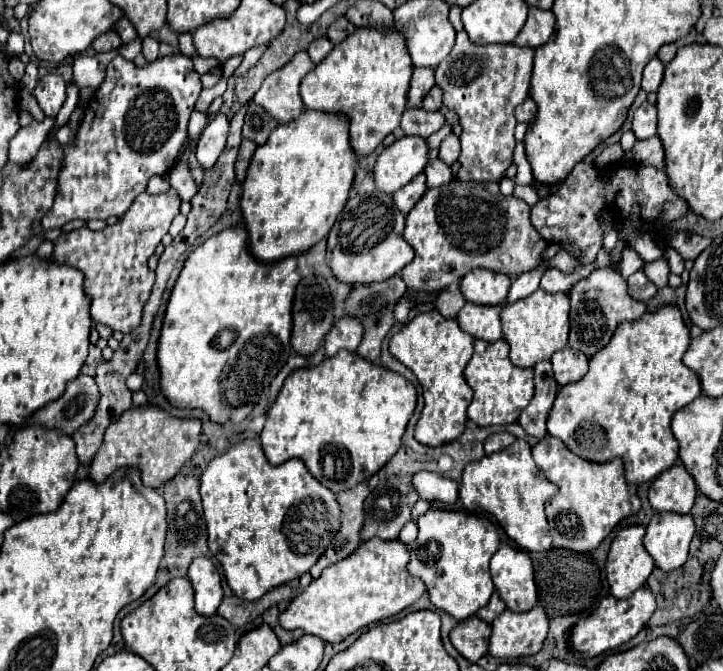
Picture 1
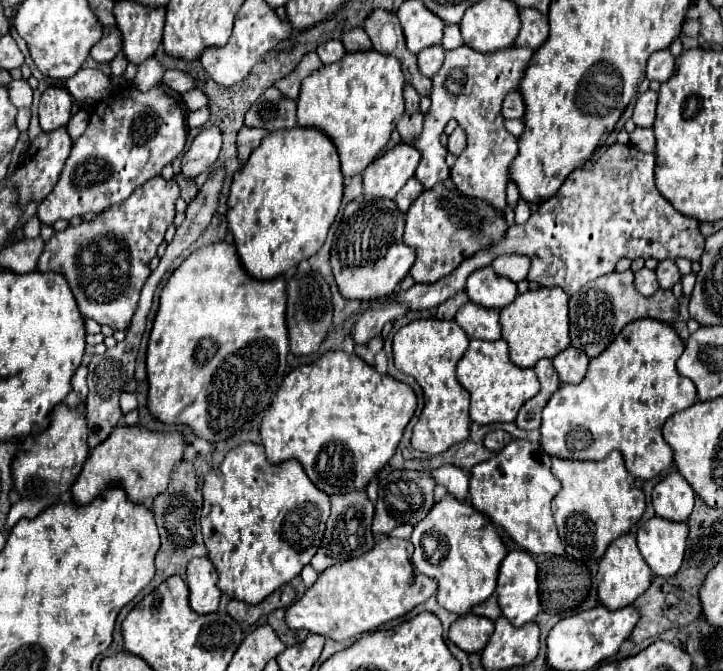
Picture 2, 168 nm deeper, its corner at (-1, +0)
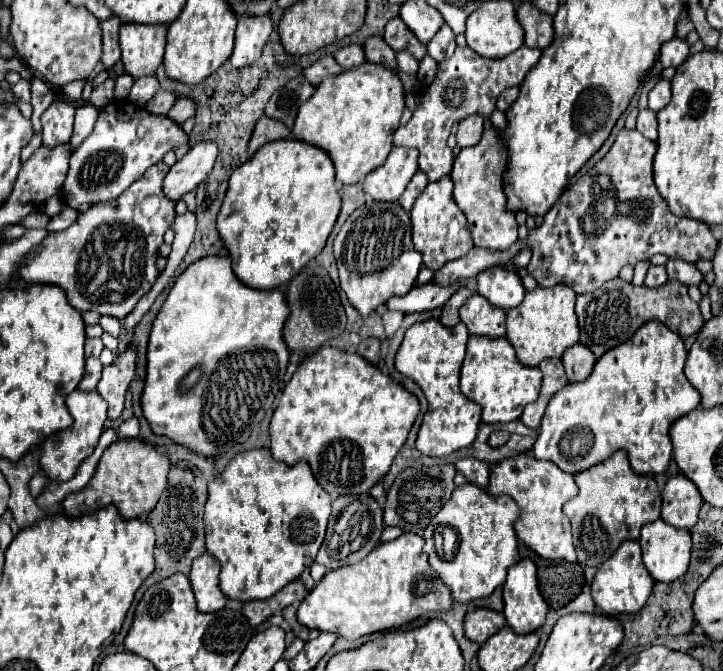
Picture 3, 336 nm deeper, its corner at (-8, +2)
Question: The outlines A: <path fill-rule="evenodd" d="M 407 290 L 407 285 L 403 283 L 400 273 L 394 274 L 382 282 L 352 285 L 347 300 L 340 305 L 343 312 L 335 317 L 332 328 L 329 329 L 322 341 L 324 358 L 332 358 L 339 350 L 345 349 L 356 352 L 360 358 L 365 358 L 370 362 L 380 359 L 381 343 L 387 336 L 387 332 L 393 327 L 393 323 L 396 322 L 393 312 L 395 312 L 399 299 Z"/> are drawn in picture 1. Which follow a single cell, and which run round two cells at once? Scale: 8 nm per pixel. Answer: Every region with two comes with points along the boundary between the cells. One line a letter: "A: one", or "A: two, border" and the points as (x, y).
A: two, border (340, 315), (354, 317), (360, 323), (362, 335), (356, 346), (356, 351)

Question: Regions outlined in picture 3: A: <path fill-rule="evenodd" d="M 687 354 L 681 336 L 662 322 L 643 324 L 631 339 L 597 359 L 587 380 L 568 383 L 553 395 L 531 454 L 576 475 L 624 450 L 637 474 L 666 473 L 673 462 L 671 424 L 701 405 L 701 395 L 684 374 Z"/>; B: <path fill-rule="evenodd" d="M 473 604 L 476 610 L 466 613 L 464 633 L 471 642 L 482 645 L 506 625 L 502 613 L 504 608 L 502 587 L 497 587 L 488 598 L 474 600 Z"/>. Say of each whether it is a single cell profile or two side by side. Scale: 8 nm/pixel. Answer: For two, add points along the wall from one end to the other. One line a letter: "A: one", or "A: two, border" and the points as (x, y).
A: one
B: two, border (476, 608), (488, 607), (501, 612)

